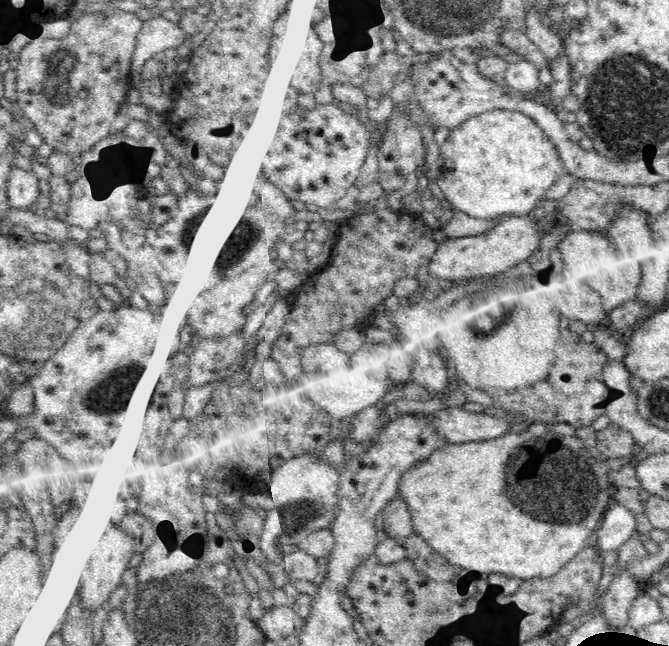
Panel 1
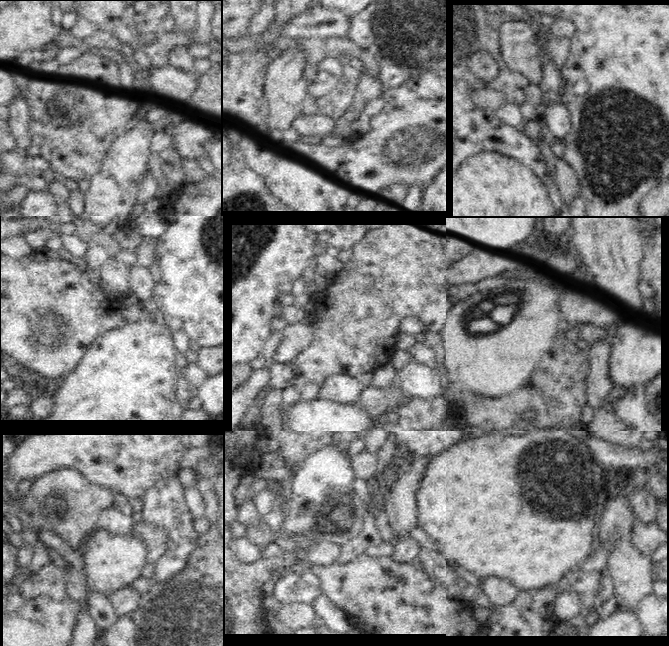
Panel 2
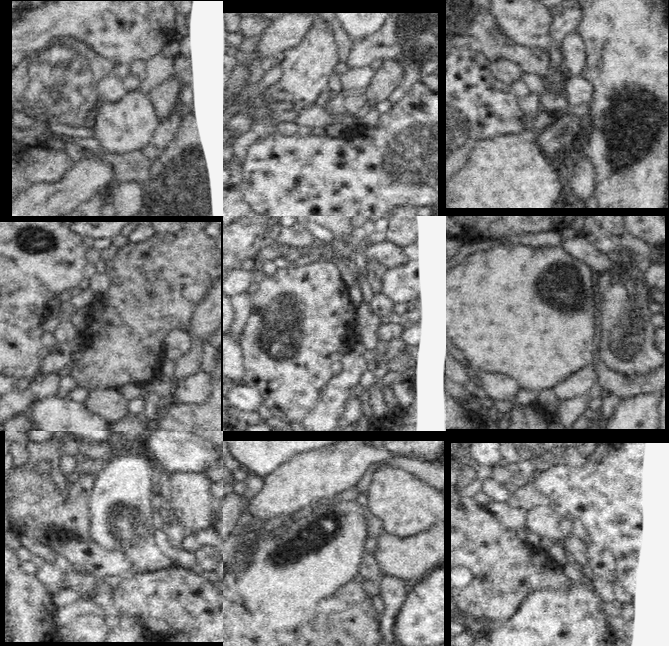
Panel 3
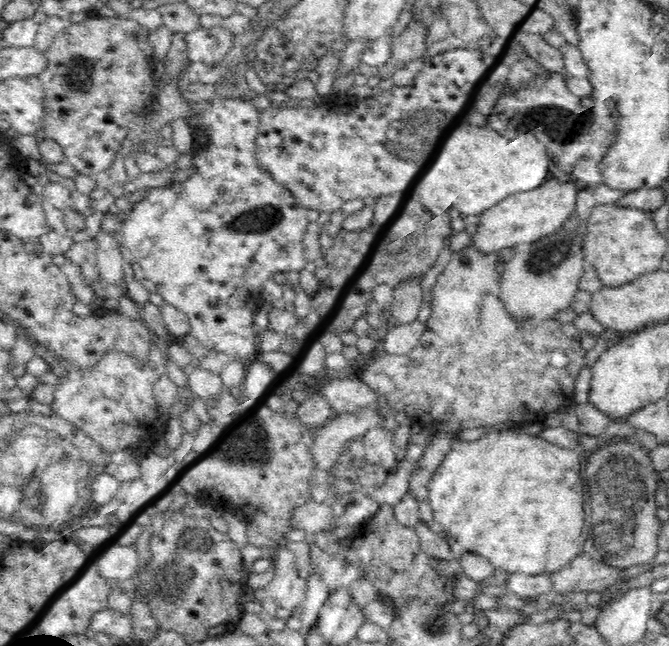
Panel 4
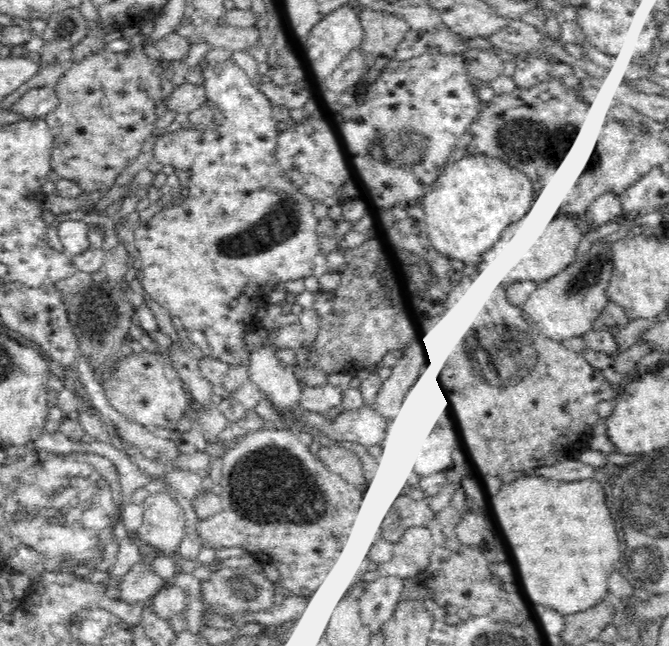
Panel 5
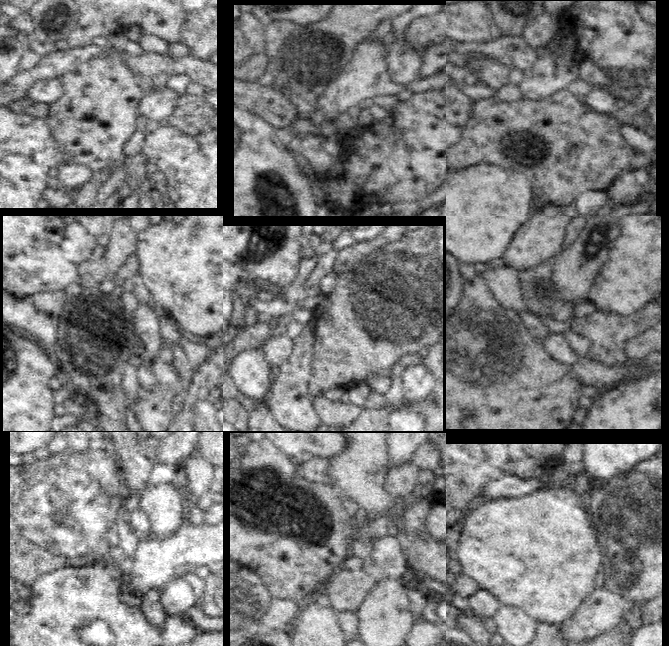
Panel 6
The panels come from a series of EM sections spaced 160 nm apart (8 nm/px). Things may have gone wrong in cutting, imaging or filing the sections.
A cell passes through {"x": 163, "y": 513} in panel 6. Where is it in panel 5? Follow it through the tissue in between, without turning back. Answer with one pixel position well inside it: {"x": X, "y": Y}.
{"x": 163, "y": 524}

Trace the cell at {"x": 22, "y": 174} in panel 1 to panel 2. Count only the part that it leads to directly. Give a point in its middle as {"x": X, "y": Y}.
{"x": 36, "y": 207}

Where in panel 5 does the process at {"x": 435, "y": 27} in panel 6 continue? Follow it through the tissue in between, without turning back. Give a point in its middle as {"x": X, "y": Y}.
{"x": 384, "y": 32}

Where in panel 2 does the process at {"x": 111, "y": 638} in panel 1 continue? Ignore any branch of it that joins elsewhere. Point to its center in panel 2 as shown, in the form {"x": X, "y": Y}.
{"x": 119, "y": 638}

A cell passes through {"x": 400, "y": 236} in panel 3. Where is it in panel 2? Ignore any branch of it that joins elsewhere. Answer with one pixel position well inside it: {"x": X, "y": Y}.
{"x": 183, "y": 5}

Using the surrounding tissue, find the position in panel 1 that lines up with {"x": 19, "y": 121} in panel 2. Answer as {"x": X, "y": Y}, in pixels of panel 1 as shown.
{"x": 14, "y": 107}

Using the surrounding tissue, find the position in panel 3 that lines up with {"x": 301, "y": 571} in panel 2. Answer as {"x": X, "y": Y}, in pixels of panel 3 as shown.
{"x": 86, "y": 585}

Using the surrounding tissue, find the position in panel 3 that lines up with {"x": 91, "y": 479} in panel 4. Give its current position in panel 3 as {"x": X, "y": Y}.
{"x": 103, "y": 79}

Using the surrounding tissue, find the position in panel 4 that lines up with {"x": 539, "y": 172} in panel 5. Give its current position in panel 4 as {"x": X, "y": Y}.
{"x": 554, "y": 146}

